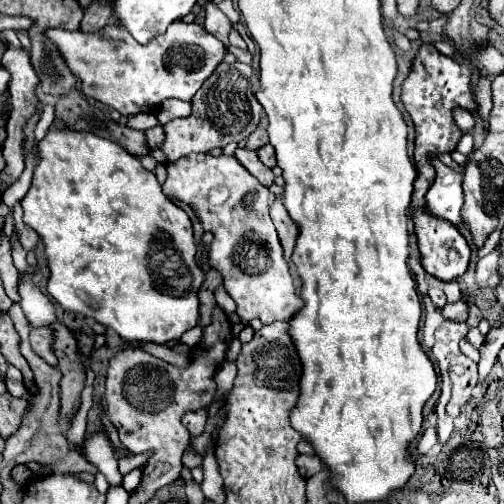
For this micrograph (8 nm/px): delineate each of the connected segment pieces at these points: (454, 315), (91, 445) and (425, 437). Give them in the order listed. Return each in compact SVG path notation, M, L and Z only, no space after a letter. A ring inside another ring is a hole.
M456 301L456 303L448 303L444 309L442 309L442 315L446 319L452 319L452 321L466 321L468 319L468 303L466 301Z
M98 431L90 439L86 439L84 445L80 447L80 453L90 463L94 463L100 473L106 475L110 485L120 485L122 483L122 473L118 471L118 461L114 457L112 445L110 445L108 437L102 431Z
M428 427L424 433L422 433L422 441L418 443L418 453L428 453L434 445L438 443L438 437L436 437L436 427Z

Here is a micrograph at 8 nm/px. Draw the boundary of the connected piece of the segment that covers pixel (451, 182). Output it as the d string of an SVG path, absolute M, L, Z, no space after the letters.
M434 161L434 167L436 167L436 179L426 193L426 209L436 217L460 225L462 223L460 209L464 203L460 173L452 171L440 161Z

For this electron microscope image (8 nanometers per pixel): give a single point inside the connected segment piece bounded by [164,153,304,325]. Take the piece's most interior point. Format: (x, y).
(229, 201)

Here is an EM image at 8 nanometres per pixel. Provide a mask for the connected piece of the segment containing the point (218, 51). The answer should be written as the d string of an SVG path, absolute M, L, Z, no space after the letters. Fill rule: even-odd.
M174 21L166 29L166 33L156 35L148 45L136 43L134 37L116 23L108 23L106 27L92 33L50 29L46 35L52 43L58 45L70 71L80 77L82 93L116 109L118 113L122 113L122 117L128 117L130 113L152 113L164 99L180 99L190 103L194 93L214 73L214 69L228 53L228 47L220 39L206 33L204 27L200 27L198 23L186 21ZM172 49L196 53L196 57L202 59L200 69L166 65L168 53Z

